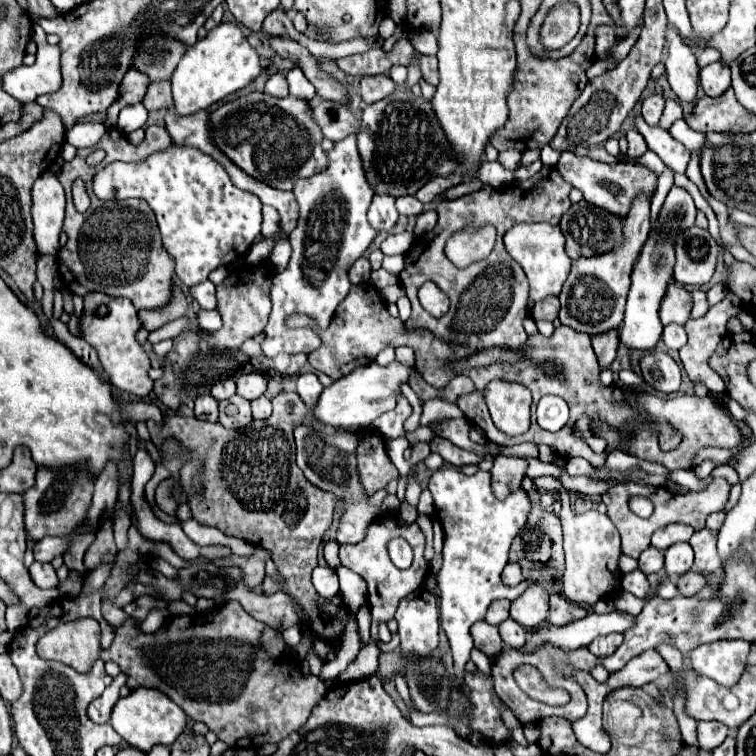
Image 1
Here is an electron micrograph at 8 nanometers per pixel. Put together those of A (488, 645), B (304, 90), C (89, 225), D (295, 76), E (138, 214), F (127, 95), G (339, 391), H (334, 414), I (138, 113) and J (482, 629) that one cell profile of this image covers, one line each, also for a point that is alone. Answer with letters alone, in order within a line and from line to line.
A J
B D
C E
F
G H
I

